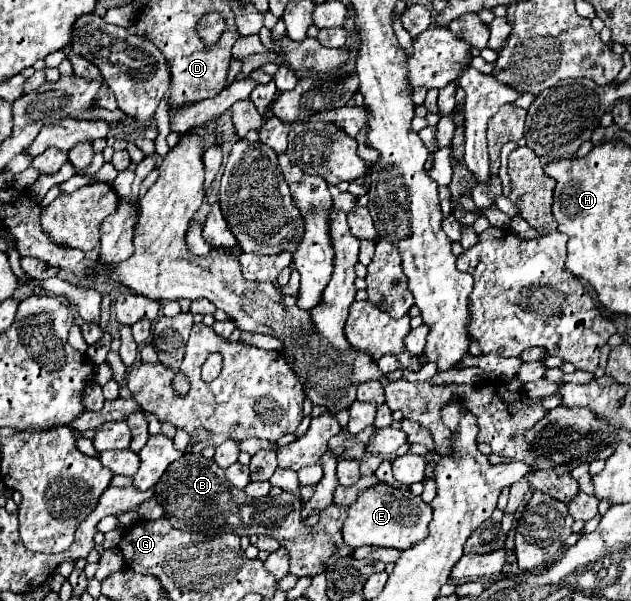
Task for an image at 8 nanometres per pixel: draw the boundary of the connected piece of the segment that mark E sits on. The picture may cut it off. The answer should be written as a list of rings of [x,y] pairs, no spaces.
[[[376,484],[374,488],[358,494],[358,500],[348,508],[348,518],[342,526],[342,538],[346,546],[384,546],[406,550],[412,544],[420,542],[428,534],[428,524],[432,520],[432,508],[410,490],[392,484]]]

